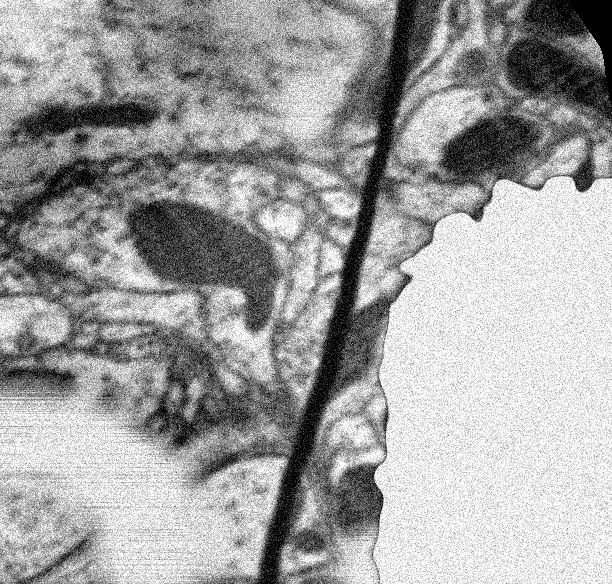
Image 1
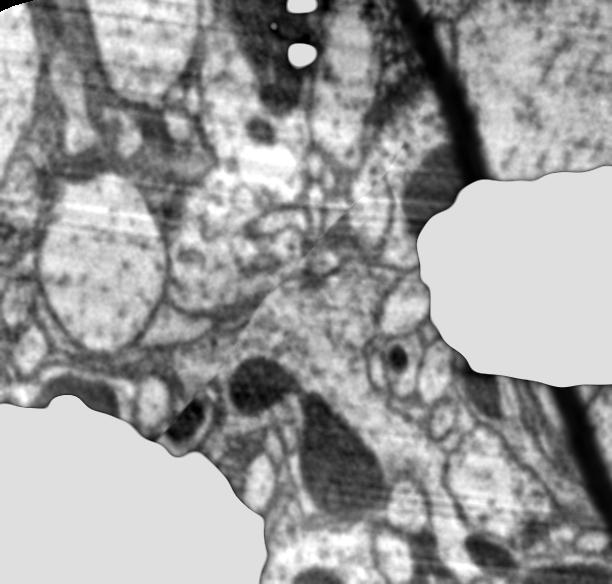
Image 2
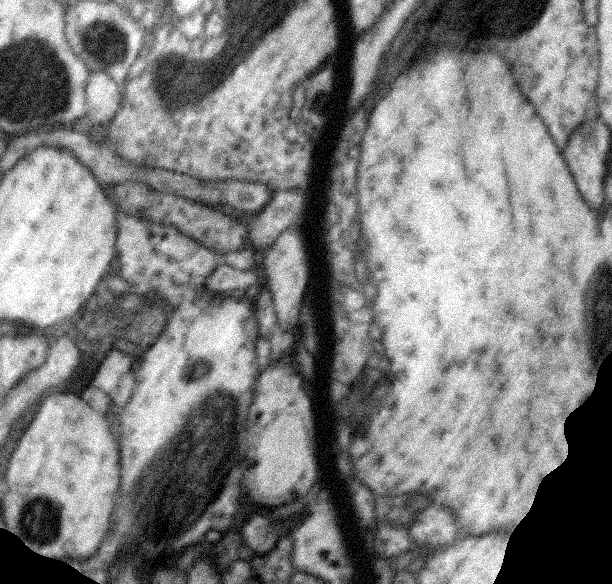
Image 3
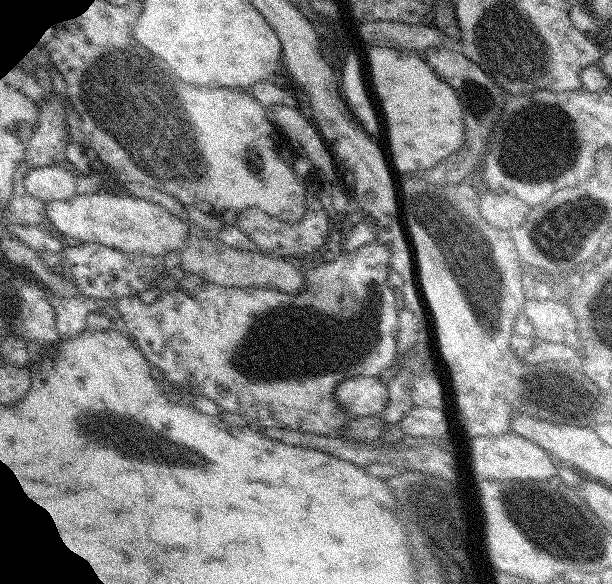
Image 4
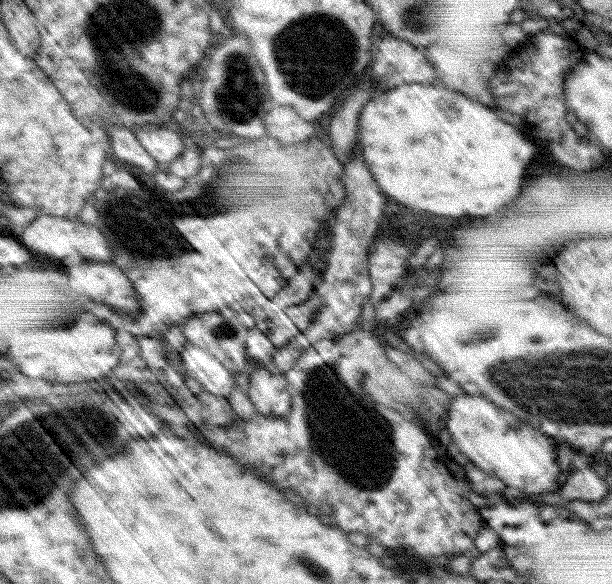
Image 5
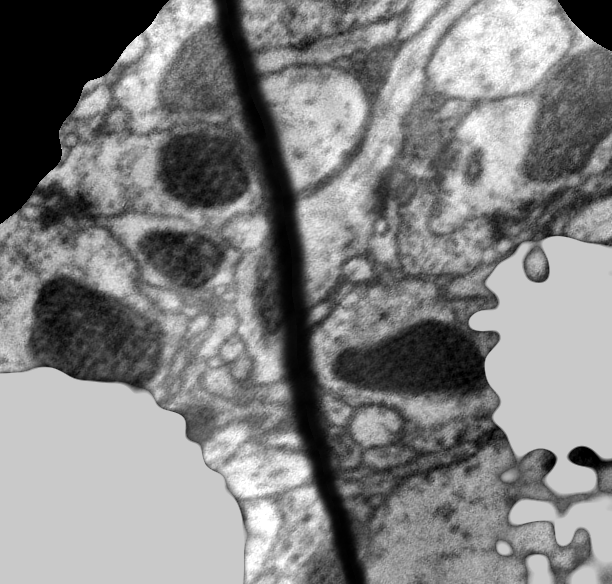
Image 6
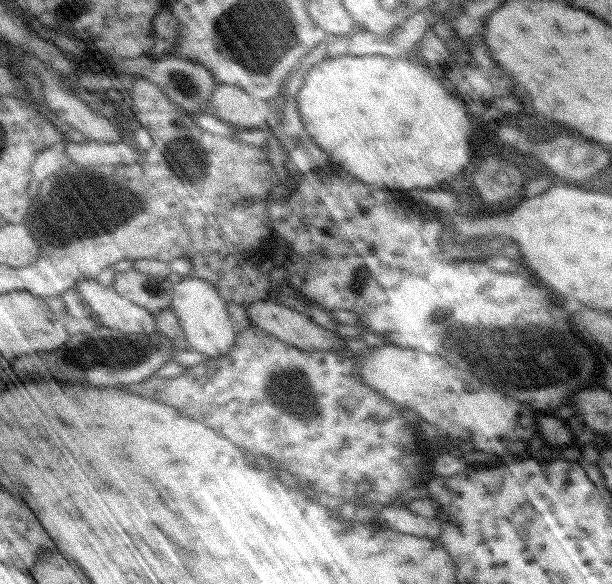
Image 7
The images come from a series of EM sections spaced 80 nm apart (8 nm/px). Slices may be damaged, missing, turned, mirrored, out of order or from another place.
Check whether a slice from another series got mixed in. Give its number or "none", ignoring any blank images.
none

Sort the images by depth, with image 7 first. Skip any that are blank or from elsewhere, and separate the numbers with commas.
7, 2, 3, 5, 1, 4, 6

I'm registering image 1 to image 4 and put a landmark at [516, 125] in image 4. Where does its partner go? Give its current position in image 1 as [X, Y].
[346, 519]

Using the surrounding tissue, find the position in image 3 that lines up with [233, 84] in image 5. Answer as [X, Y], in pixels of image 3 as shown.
[97, 32]

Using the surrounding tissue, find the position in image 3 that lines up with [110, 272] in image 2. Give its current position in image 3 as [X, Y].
[54, 221]

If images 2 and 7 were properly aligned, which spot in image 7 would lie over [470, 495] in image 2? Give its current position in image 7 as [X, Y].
[3, 307]

